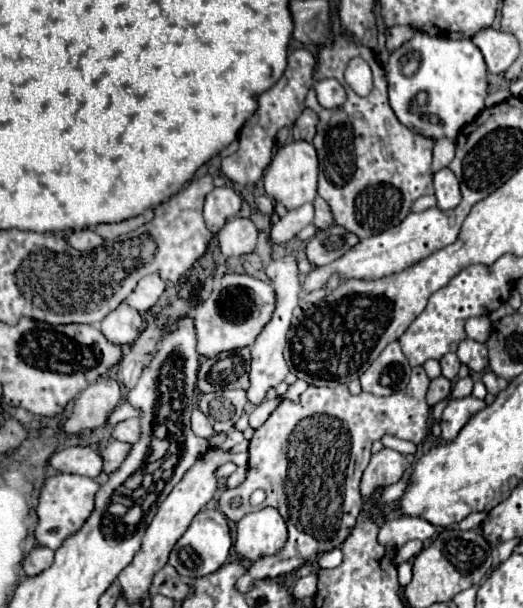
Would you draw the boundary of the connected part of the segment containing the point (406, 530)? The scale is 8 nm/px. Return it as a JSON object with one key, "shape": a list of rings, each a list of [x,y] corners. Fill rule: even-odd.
{"shape":[[[400,516],[396,520],[388,520],[378,534],[378,540],[384,546],[390,546],[394,550],[402,548],[408,540],[428,540],[436,532],[436,526],[426,522],[424,518],[410,518],[410,516]]]}

